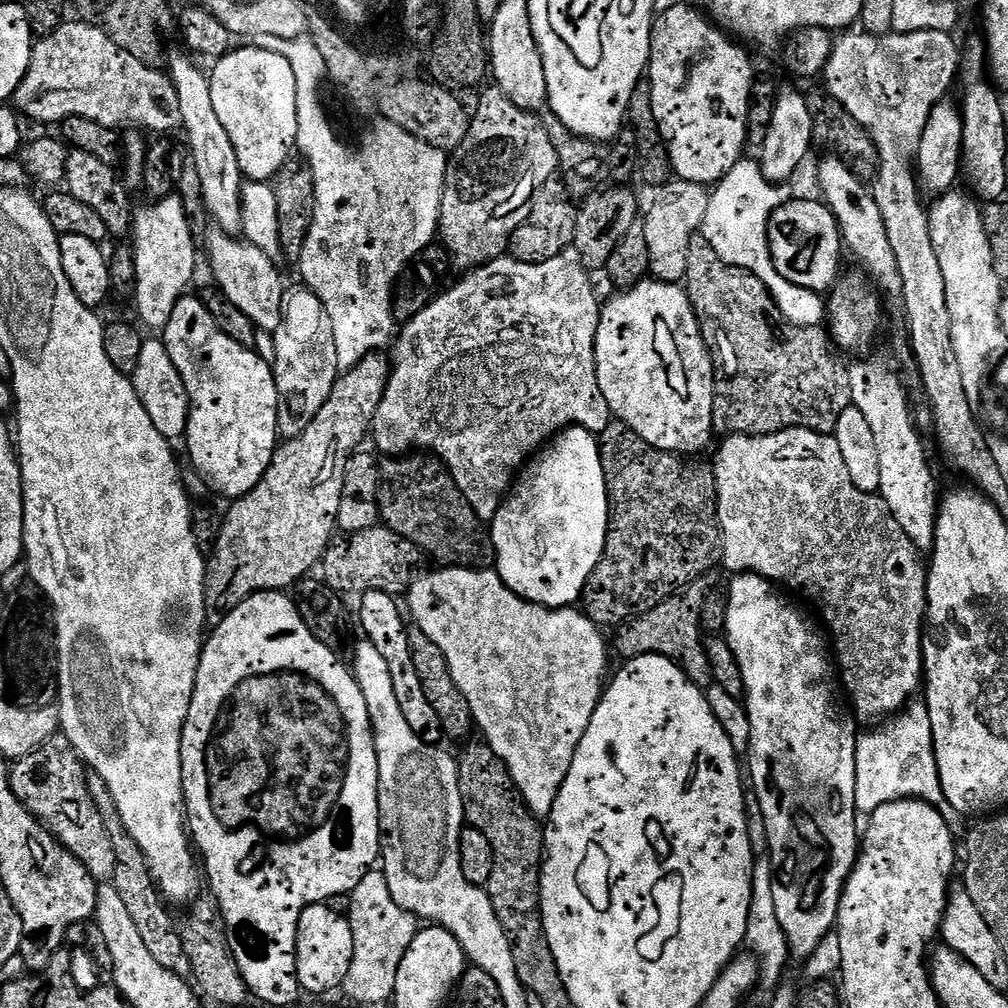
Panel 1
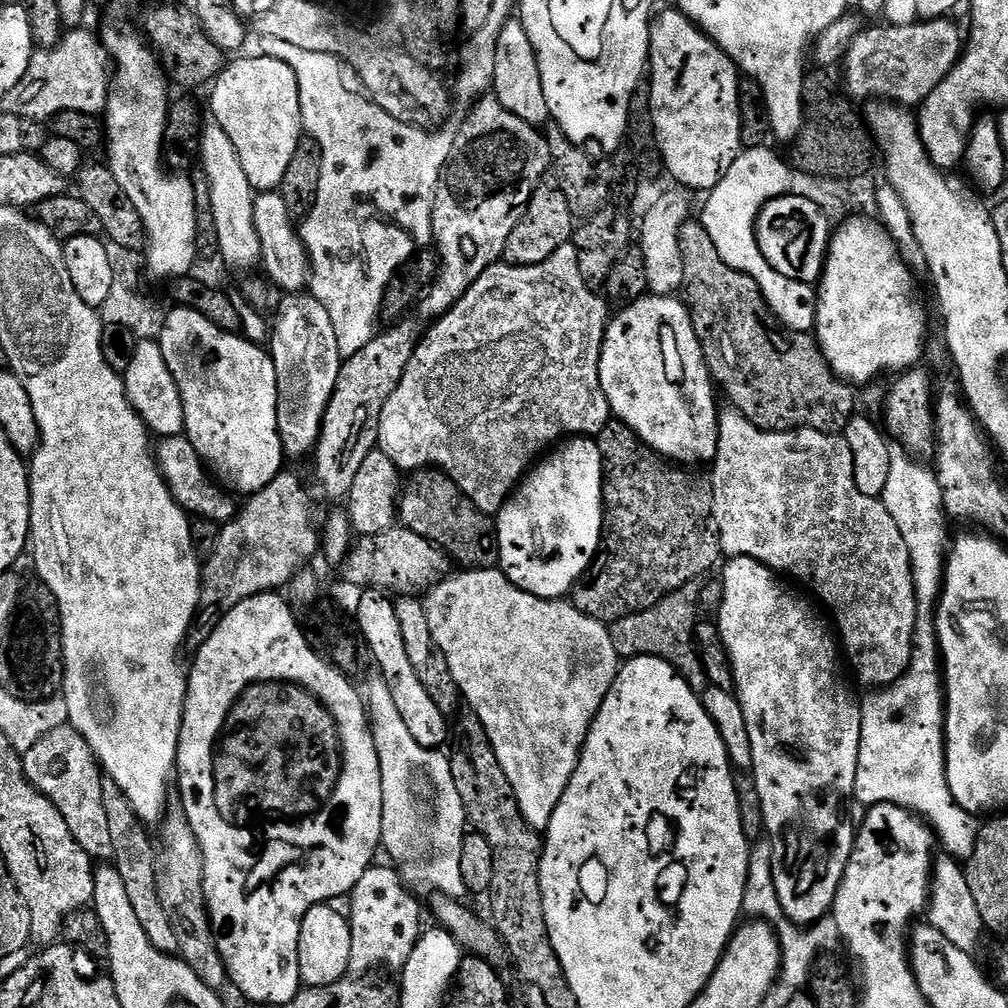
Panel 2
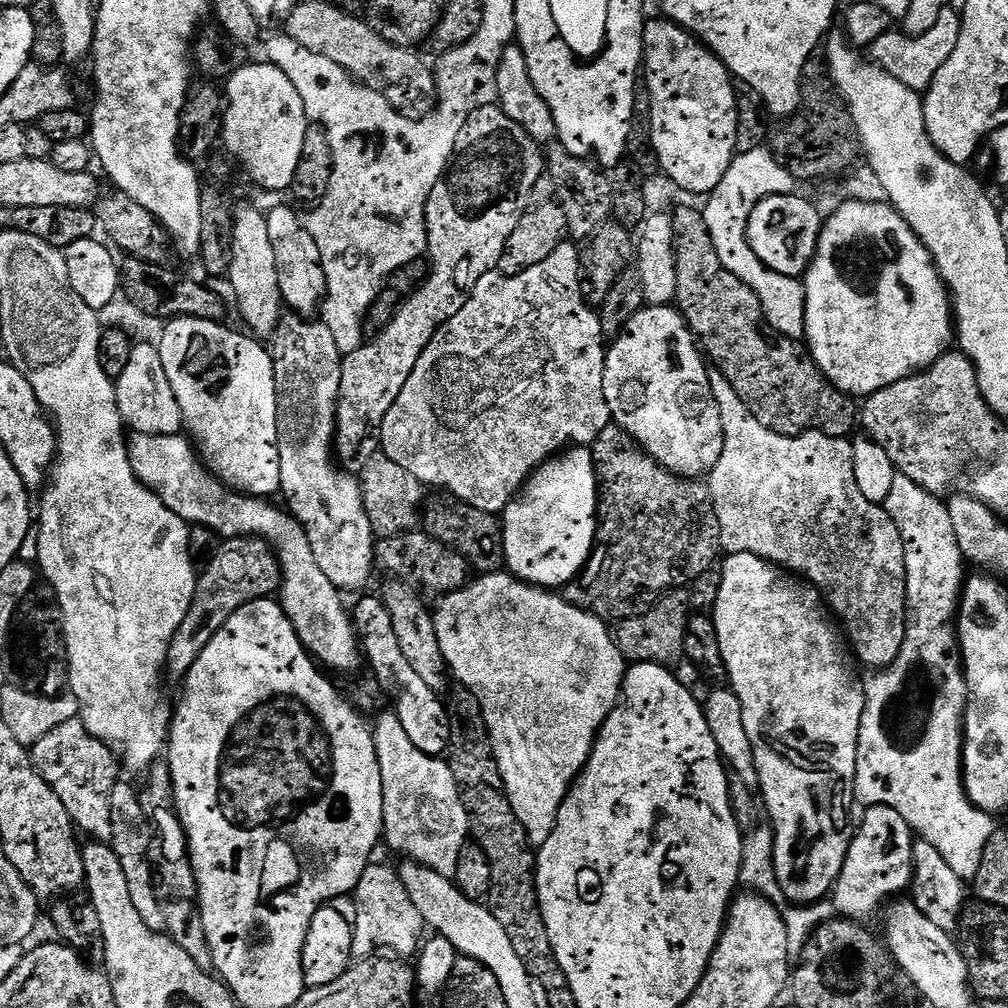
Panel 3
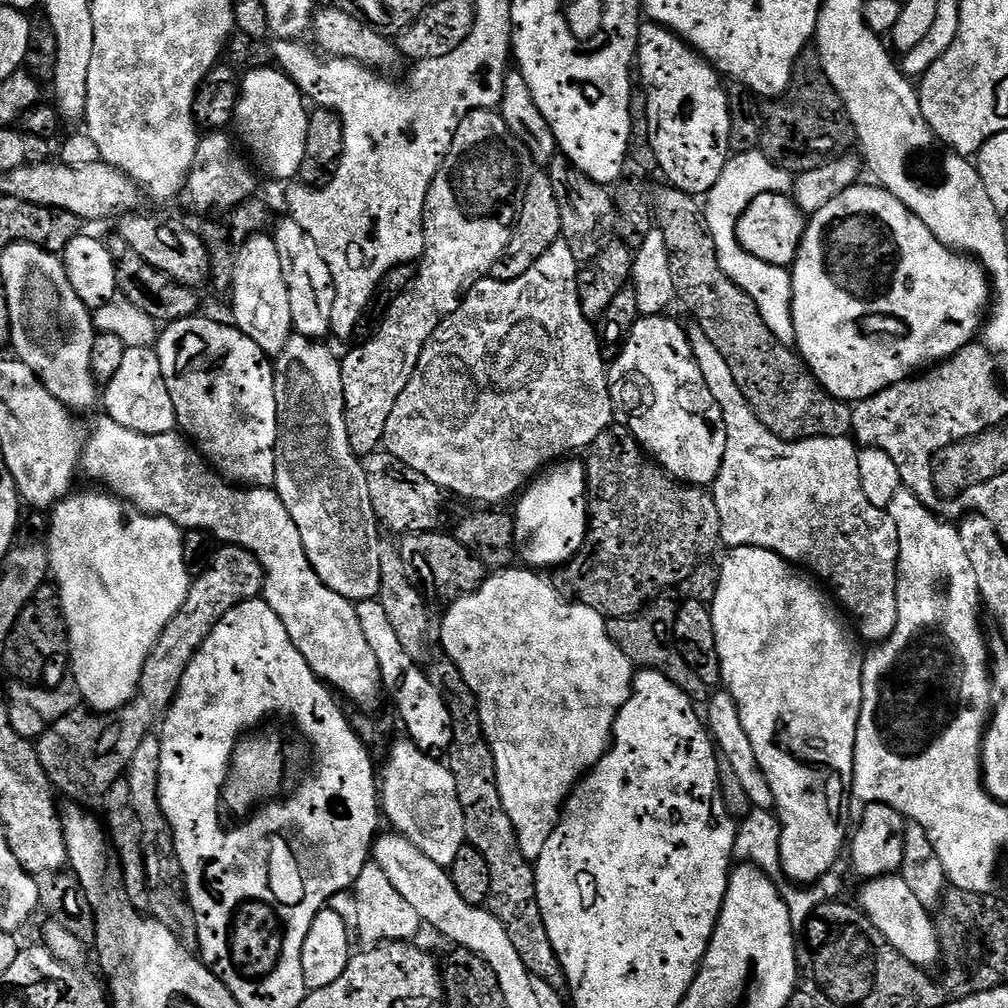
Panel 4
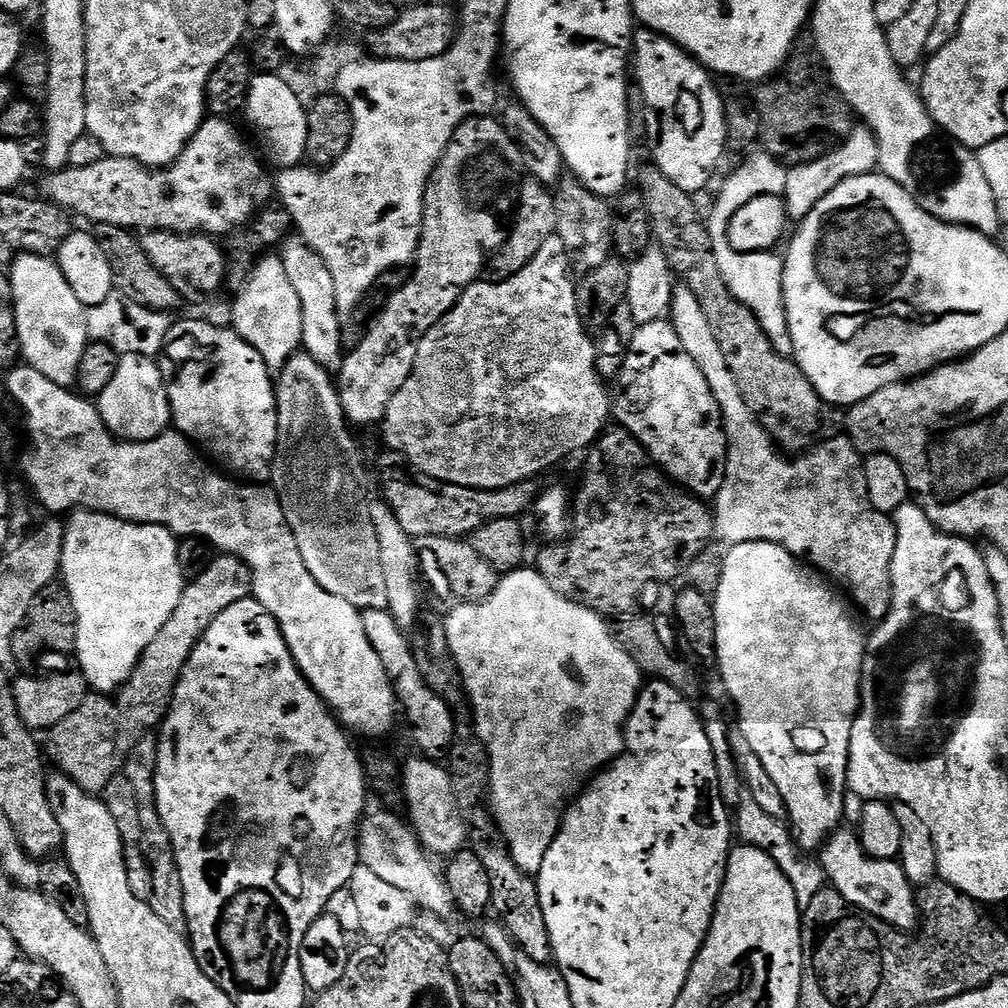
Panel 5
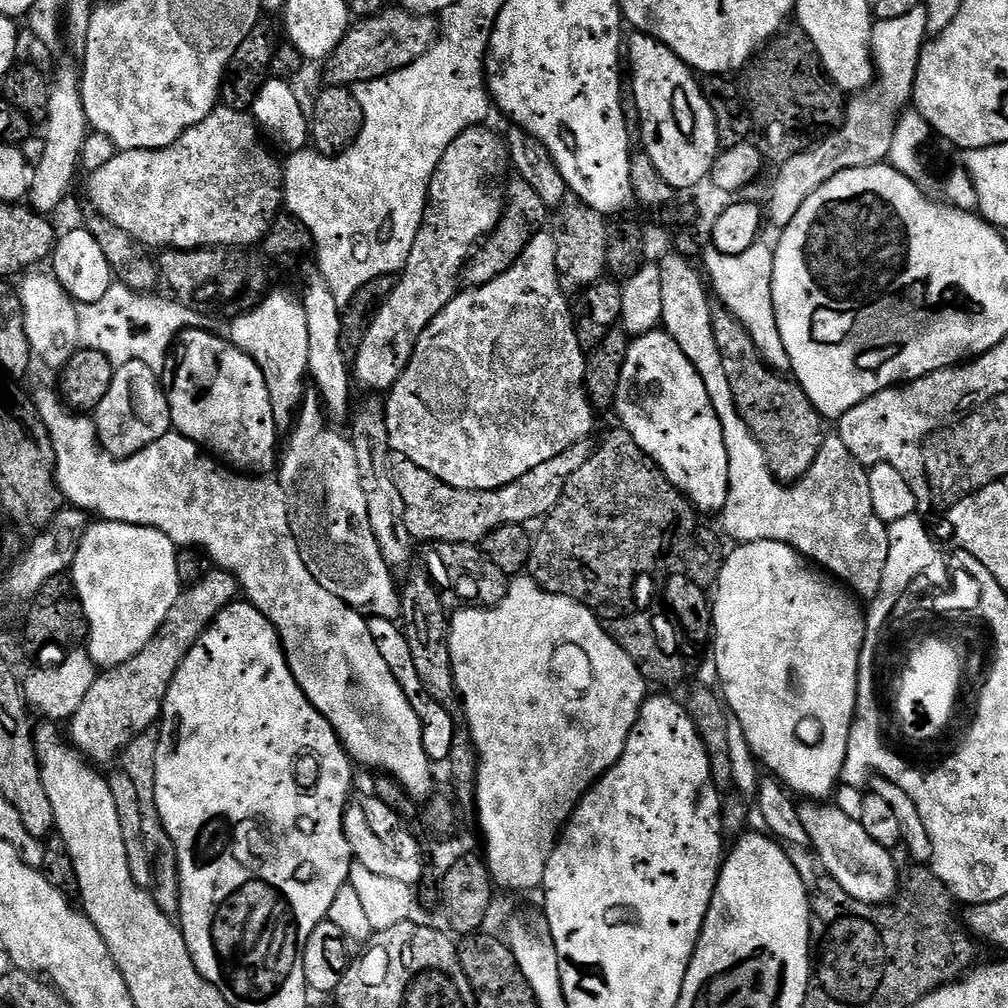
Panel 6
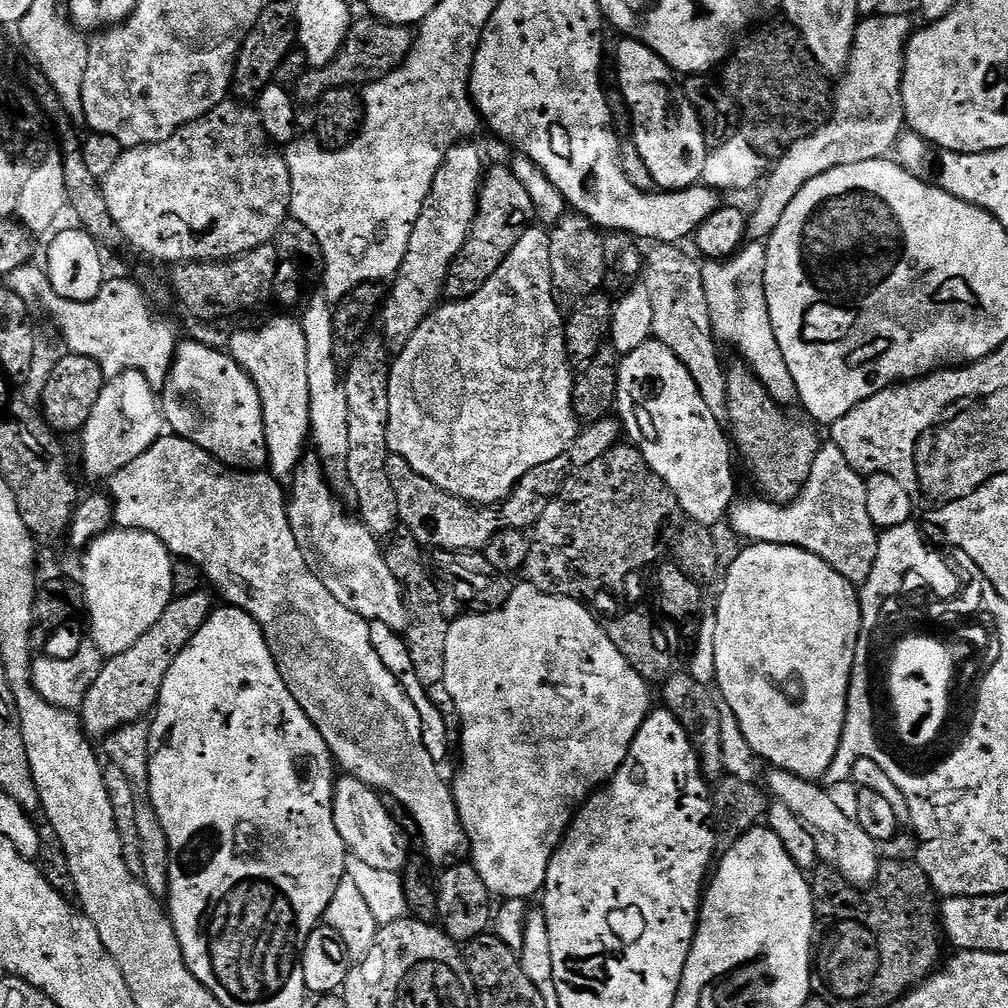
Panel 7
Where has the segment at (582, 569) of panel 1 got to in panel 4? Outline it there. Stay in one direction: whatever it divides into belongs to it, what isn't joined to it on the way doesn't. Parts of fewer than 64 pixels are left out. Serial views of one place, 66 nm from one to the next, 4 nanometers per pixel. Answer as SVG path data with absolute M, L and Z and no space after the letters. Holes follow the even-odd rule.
M568 458L553 463L519 493L515 504L516 547L519 559L529 569L555 570L573 560L585 547L587 540L584 539L590 536L590 517L588 474L581 461L579 464L576 458Z

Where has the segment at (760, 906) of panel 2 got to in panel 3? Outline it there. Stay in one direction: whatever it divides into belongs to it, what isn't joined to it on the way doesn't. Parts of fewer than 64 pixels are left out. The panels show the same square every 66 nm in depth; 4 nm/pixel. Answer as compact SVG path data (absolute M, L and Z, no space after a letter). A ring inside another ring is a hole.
M759 826L752 832L743 833L744 841L742 842L742 866L740 867L740 884L745 889L759 894L765 900L769 900L775 908L781 909L781 916L787 930L787 952L789 959L799 959L805 943L809 937L827 921L837 917L837 910L831 899L825 898L816 901L810 905L793 905L790 904L788 896L784 893L784 885L780 883L776 867L774 866L774 842L776 833L771 827Z

